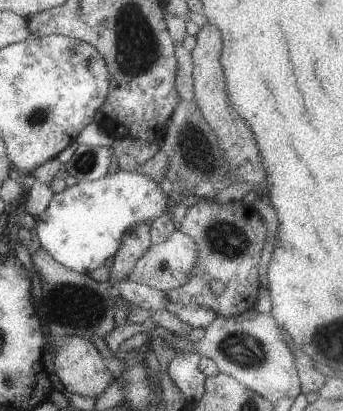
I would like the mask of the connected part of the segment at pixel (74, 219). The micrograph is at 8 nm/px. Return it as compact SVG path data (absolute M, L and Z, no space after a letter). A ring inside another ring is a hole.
M116 170L113 174L106 173L93 181L78 181L72 186L63 188L51 196L46 208L37 216L33 234L43 251L63 267L77 273L89 274L112 258L120 248L122 237L126 232L142 221L150 223L165 212L166 199L159 183L149 179L147 174L135 170Z

